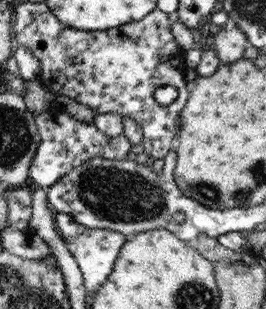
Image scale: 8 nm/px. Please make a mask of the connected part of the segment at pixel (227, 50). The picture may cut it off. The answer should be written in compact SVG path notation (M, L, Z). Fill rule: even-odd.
M232 25L215 29L214 50L221 63L231 64L244 58L244 50L249 46L246 34Z

